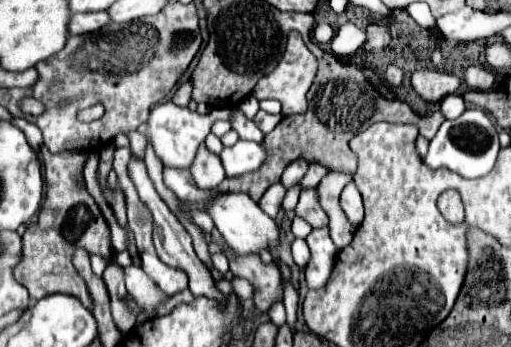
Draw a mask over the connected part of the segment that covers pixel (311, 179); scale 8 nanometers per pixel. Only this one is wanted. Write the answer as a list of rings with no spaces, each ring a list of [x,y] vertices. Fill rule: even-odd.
[[[310,164],[310,168],[308,168],[308,172],[306,172],[306,176],[300,180],[302,182],[302,188],[308,188],[308,186],[316,186],[316,184],[320,184],[320,180],[324,178],[324,174],[328,174],[330,170],[326,168],[326,166],[322,166],[322,164]]]

